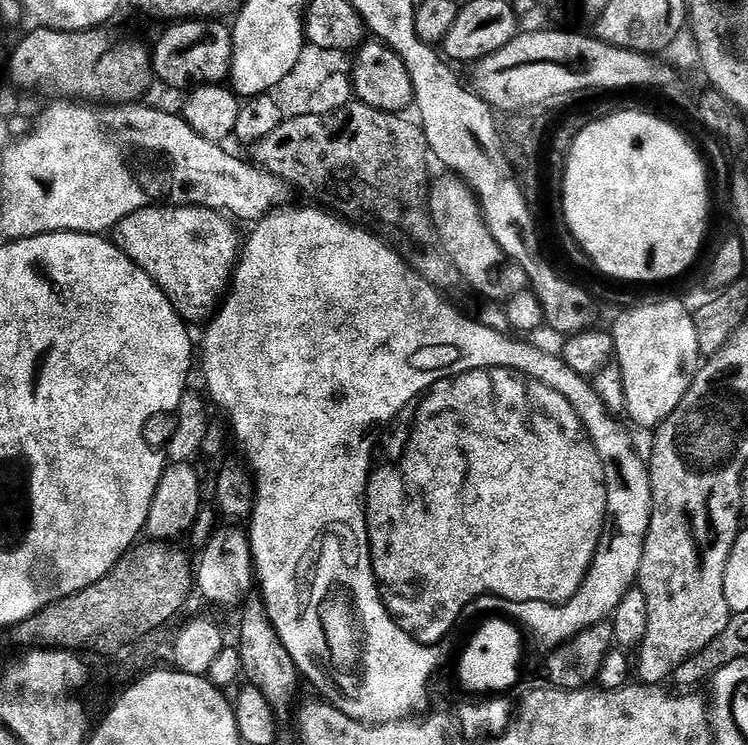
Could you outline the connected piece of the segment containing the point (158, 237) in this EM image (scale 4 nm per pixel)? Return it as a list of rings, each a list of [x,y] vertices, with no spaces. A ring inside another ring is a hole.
[[[153,206],[130,214],[118,226],[119,247],[159,283],[186,322],[209,319],[204,300],[216,292],[212,285],[212,268],[220,264],[216,256],[224,256],[228,252],[228,240],[223,236],[224,228],[220,225],[224,219],[225,213],[215,208]]]

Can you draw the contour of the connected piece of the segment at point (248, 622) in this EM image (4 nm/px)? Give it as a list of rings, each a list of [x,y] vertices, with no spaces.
[[[252,598],[243,605],[244,621],[240,624],[240,641],[238,647],[241,652],[243,675],[248,678],[247,683],[259,690],[270,701],[288,700],[296,692],[296,683],[301,683],[302,677],[296,668],[294,658],[282,644],[282,638],[272,619],[268,617],[268,607],[263,599]]]

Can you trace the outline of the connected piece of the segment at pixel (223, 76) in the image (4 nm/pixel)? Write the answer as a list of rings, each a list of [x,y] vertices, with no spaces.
[[[182,20],[173,23],[154,47],[154,72],[172,88],[195,90],[206,84],[223,85],[229,79],[234,57],[232,29],[214,20]]]

